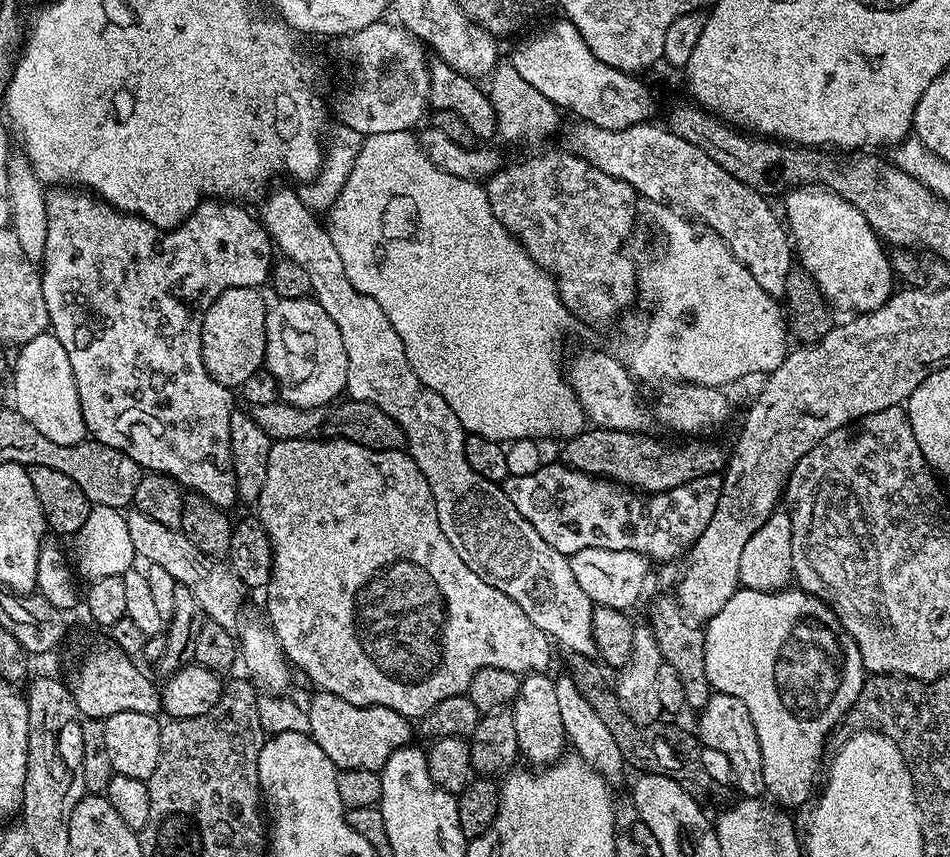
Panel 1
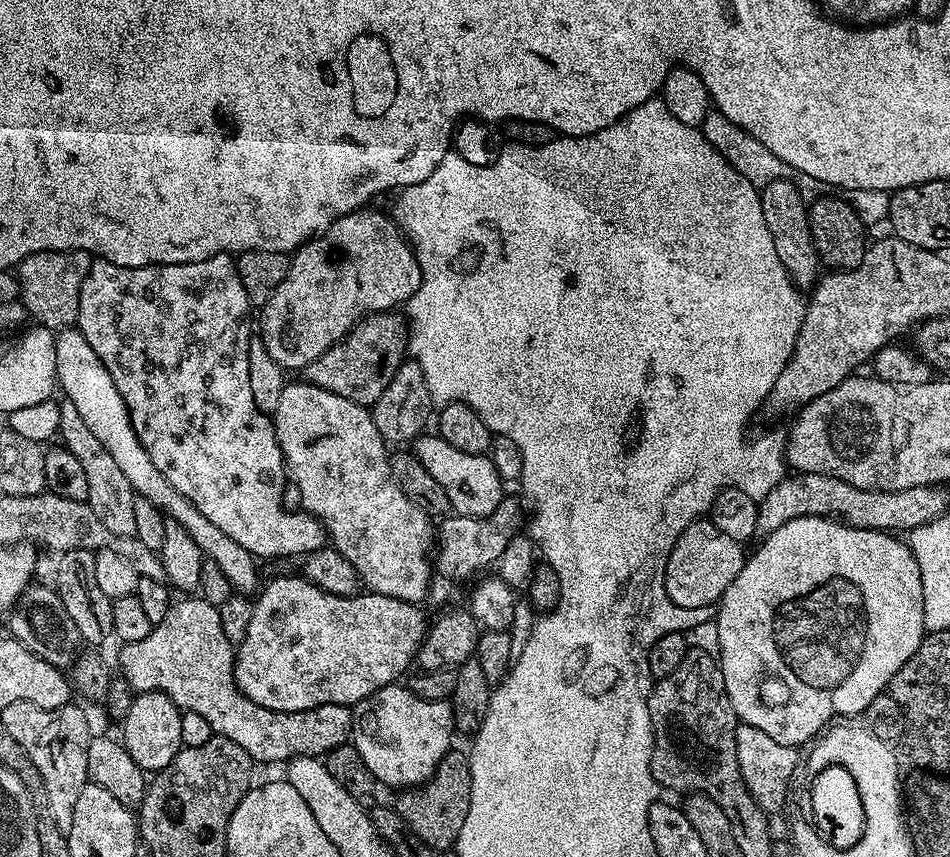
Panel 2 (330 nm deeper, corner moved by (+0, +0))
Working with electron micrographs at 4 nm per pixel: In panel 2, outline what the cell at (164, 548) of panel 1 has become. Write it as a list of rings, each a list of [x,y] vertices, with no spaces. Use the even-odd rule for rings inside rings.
[[[61,399],[60,406],[60,430],[58,433],[63,447],[74,454],[82,465],[82,470],[86,473],[86,482],[89,483],[87,498],[90,508],[96,517],[116,535],[131,536],[135,535],[135,517],[134,517],[134,496],[135,492],[123,475],[122,470],[115,464],[115,459],[107,453],[106,448],[98,438],[91,433],[86,422],[83,421],[74,406],[74,402]]]

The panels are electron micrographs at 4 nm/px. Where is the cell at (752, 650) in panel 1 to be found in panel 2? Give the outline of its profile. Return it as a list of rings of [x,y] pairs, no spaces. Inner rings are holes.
[[[803,516],[802,518],[794,518],[790,522],[786,522],[786,526],[778,526],[778,530],[767,533],[763,537],[764,540],[756,548],[756,553],[749,555],[745,559],[742,570],[738,570],[738,578],[734,578],[734,582],[730,582],[730,586],[726,586],[724,595],[718,601],[716,612],[716,640],[720,643],[720,652],[718,651],[718,663],[722,674],[724,675],[724,685],[726,686],[726,694],[728,701],[732,704],[732,708],[736,712],[737,721],[749,724],[750,726],[758,726],[758,730],[766,730],[766,734],[770,734],[770,738],[774,738],[774,742],[782,742],[782,746],[790,746],[796,748],[805,744],[817,731],[823,729],[831,716],[834,718],[856,718],[860,712],[866,710],[870,706],[870,702],[874,702],[874,698],[885,688],[890,682],[890,678],[894,678],[894,674],[898,674],[898,670],[904,665],[908,659],[918,650],[918,646],[924,640],[926,629],[924,626],[924,595],[922,594],[922,574],[918,562],[914,558],[911,548],[903,539],[897,538],[890,532],[875,532],[874,530],[866,530],[865,528],[851,528],[835,518],[826,516]]]

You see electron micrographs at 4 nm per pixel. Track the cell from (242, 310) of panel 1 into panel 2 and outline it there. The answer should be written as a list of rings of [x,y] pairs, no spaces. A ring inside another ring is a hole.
[[[365,206],[358,212],[351,212],[342,218],[338,218],[332,225],[325,230],[321,236],[315,236],[308,243],[303,244],[301,248],[297,248],[291,253],[290,263],[288,265],[288,273],[286,278],[282,278],[282,286],[278,286],[278,290],[274,290],[274,294],[270,294],[270,302],[266,302],[262,306],[264,312],[260,316],[260,332],[259,339],[264,341],[266,350],[270,350],[270,358],[274,358],[274,362],[278,362],[280,367],[285,370],[303,370],[307,364],[314,362],[314,358],[318,358],[322,354],[326,354],[326,350],[330,350],[338,341],[351,332],[359,320],[363,320],[365,316],[371,316],[374,312],[391,312],[407,305],[409,298],[418,290],[420,285],[420,264],[416,260],[416,253],[413,252],[411,244],[408,243],[408,237],[400,231],[395,220],[387,211],[375,212],[372,206]]]

